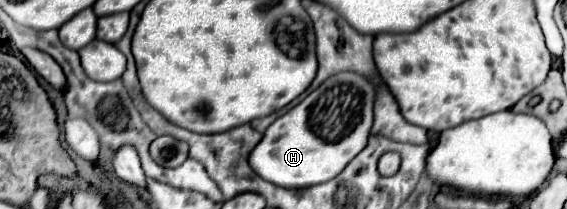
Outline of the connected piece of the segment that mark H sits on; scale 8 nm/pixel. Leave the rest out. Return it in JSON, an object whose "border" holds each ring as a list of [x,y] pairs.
{"border":[[[353,72],[335,74],[265,130],[249,162],[261,178],[283,188],[323,184],[335,178],[367,146],[373,106],[375,84],[369,78]]]}

